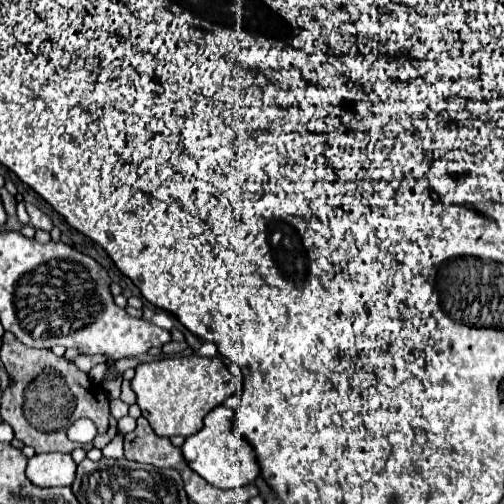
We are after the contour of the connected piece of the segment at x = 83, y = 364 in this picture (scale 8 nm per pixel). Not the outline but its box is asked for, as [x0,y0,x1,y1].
[73,355,107,373]

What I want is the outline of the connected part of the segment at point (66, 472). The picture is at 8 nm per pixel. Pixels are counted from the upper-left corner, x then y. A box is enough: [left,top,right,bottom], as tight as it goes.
[25,453,75,487]

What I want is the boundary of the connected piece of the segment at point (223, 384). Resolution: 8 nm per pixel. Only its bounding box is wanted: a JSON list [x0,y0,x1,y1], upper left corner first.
[131,357,239,437]

